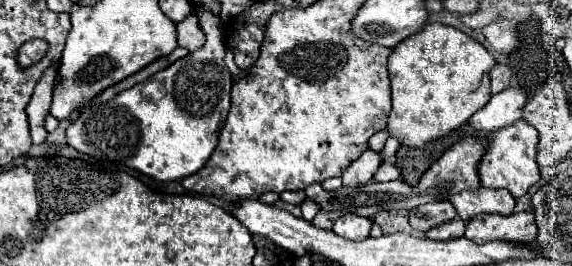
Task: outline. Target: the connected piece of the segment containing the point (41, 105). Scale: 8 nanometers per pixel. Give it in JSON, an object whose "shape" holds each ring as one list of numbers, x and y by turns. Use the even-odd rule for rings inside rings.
{"shape":[[49,70,41,82,35,86,33,98,27,106,27,116,29,116,29,124,31,124,31,138,33,144,41,144,47,138,47,130,45,130,45,116,49,114,49,104,51,104,51,96,53,96,53,70]]}

